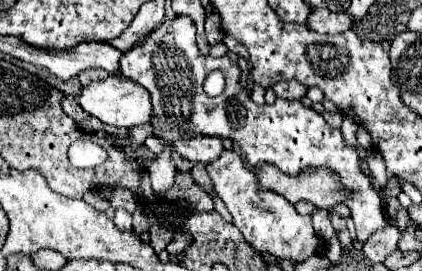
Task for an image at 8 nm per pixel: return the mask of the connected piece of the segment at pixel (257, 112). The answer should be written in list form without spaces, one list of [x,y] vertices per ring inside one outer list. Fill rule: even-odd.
[[[174,17],[170,21],[160,23],[158,29],[154,29],[150,35],[146,35],[146,39],[140,45],[132,47],[130,51],[126,51],[122,55],[118,75],[122,79],[138,83],[140,87],[144,87],[150,93],[152,133],[158,139],[162,139],[164,143],[172,145],[174,141],[184,141],[184,139],[192,139],[198,135],[210,135],[210,137],[234,141],[240,147],[240,151],[244,153],[248,165],[252,165],[252,167],[258,163],[272,163],[278,169],[286,171],[288,175],[298,175],[298,171],[302,171],[302,167],[330,167],[330,169],[338,171],[338,175],[342,175],[342,183],[346,183],[346,187],[350,187],[354,191],[354,195],[350,197],[350,203],[346,203],[346,205],[352,213],[358,241],[366,243],[370,239],[370,235],[374,235],[378,229],[388,225],[388,219],[386,219],[384,207],[382,207],[382,197],[372,189],[370,179],[362,173],[360,157],[358,157],[356,149],[344,141],[340,129],[330,127],[320,113],[316,113],[310,107],[304,107],[300,101],[276,99],[272,105],[256,105],[250,99],[248,91],[240,85],[242,73],[240,73],[240,67],[236,63],[232,63],[226,55],[216,59],[216,57],[204,57],[198,53],[196,27],[194,27],[194,21],[190,17]],[[216,69],[220,69],[224,73],[226,87],[218,97],[208,97],[204,93],[204,79]]]

